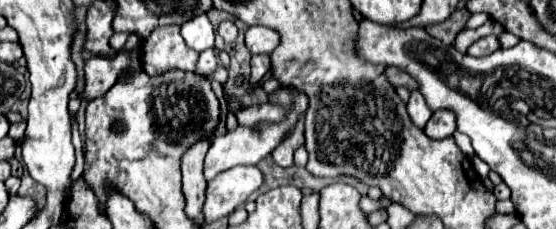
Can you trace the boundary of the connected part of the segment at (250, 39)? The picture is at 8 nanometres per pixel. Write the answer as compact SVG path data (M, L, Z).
M250 26L246 30L246 46L252 54L270 54L278 46L278 32L266 26Z

